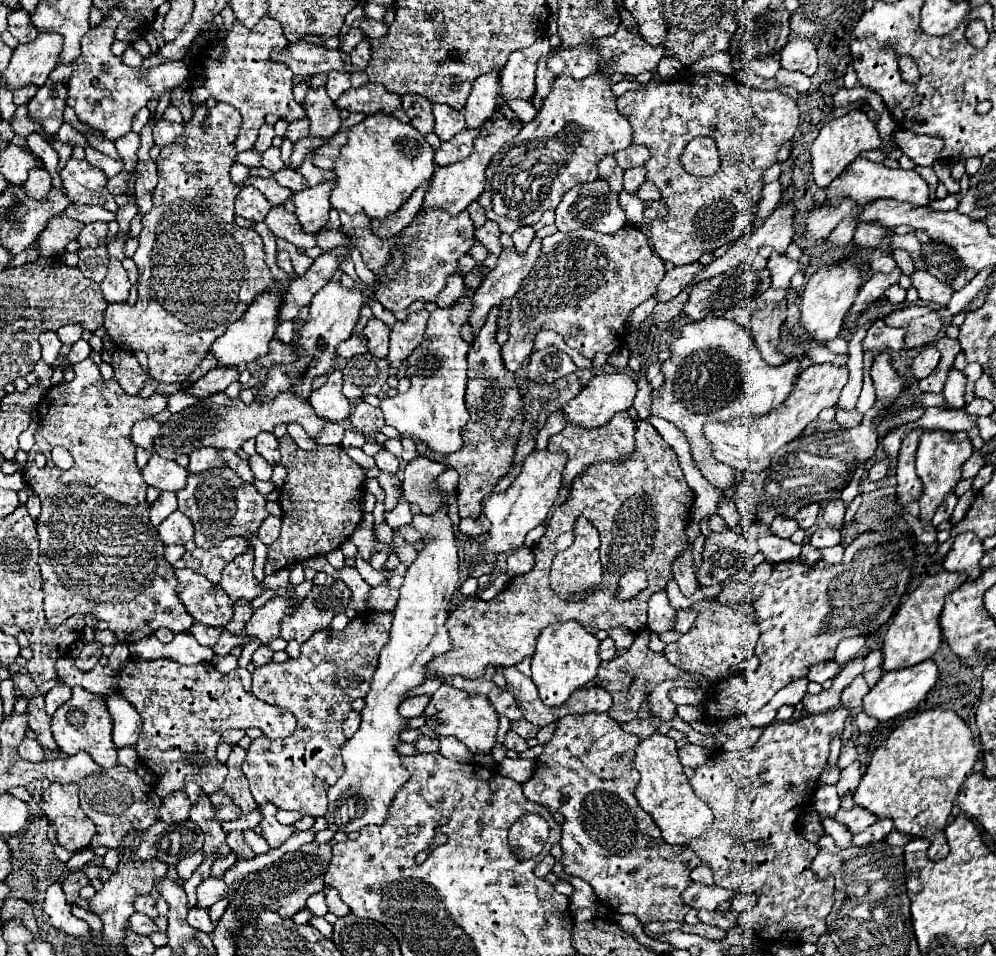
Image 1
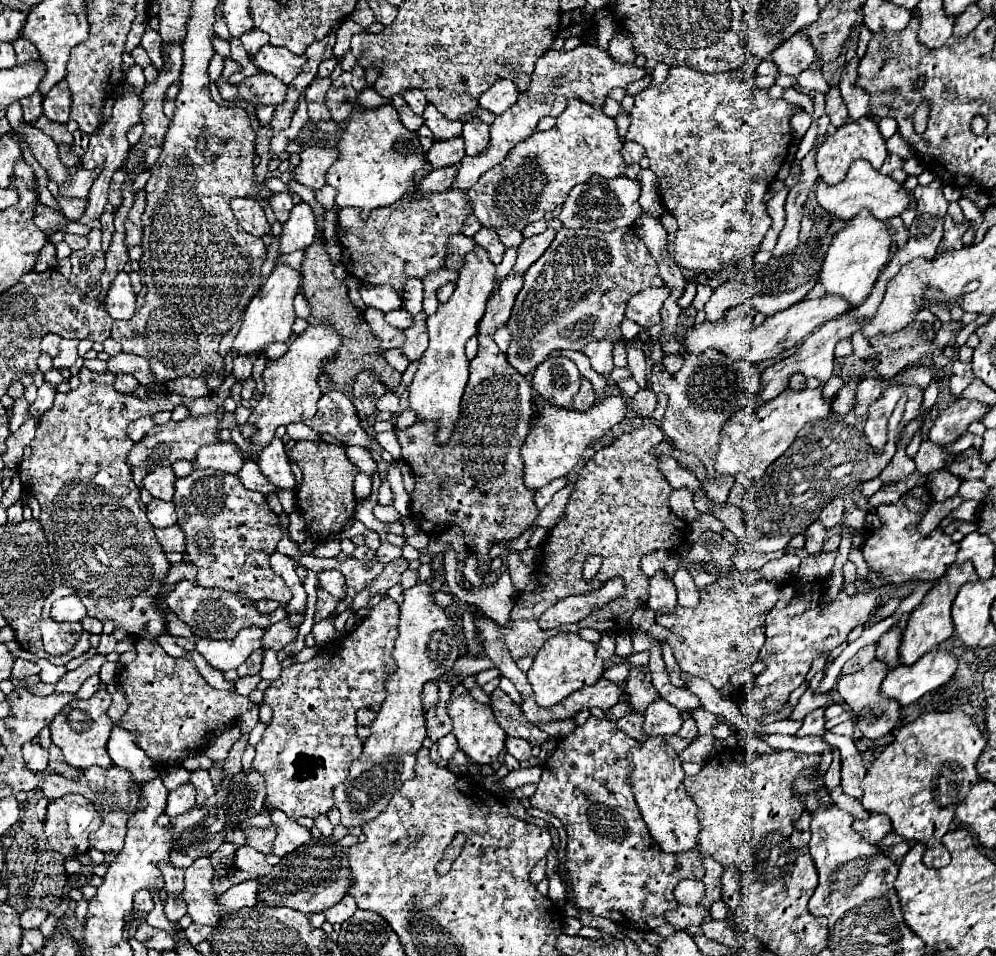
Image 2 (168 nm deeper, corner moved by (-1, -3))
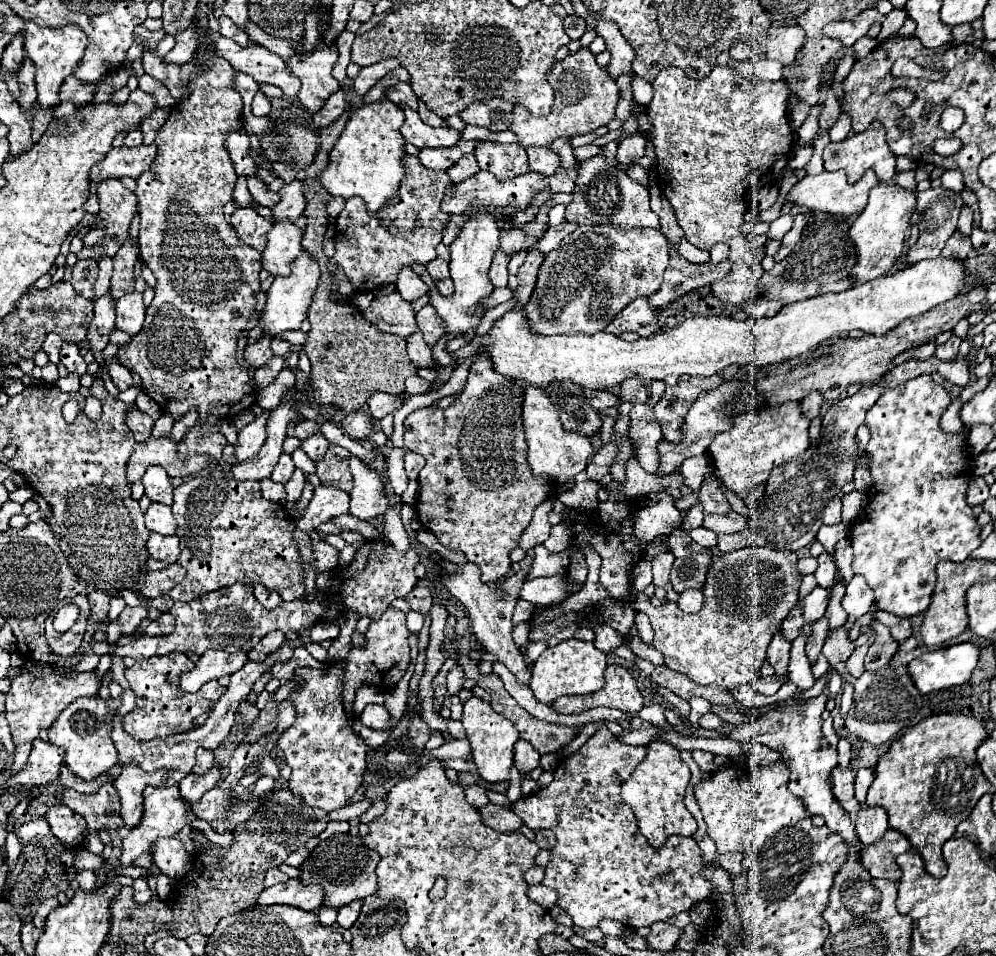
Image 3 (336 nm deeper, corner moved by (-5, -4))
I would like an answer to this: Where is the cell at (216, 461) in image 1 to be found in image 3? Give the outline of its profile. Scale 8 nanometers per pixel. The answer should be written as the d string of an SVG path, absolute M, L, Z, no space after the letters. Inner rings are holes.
M264 411L262 415L258 415L250 425L246 425L240 433L238 433L238 447L236 447L236 457L238 461L246 461L246 459L252 459L264 439L266 439L266 419L270 417L270 411Z

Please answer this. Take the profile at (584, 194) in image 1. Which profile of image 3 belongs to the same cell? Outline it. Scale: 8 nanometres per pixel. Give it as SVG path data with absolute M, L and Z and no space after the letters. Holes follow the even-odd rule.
M604 153L582 161L578 167L578 179L574 187L574 199L566 207L566 221L576 221L578 225L612 225L618 229L632 229L632 227L654 227L660 229L658 215L650 209L648 203L648 189L630 181L626 171L618 167L610 167L606 163Z

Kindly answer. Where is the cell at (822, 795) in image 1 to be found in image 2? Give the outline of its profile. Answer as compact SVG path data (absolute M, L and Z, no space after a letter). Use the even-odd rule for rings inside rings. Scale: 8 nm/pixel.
M838 750L834 752L834 760L826 772L826 788L834 790L836 786L840 786L840 754L838 754Z

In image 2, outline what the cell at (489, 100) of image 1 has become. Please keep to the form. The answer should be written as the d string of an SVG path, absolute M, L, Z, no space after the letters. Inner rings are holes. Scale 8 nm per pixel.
M468 118L464 122L462 138L466 144L466 154L480 154L488 144L488 124L480 118Z

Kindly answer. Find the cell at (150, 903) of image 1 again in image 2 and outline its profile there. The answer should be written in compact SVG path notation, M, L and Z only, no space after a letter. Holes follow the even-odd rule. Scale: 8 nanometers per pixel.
M142 890L140 894L134 896L134 908L140 910L140 912L144 912L144 914L148 914L148 912L154 910L154 900L152 900L152 896L150 896L148 890Z

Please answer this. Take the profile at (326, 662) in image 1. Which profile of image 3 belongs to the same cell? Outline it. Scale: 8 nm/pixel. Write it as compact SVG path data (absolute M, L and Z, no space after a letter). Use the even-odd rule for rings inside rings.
M388 609L378 621L372 621L366 631L366 647L354 647L344 661L330 663L328 673L318 669L298 669L294 681L306 681L304 687L290 695L296 707L294 725L278 739L286 763L292 767L290 791L304 799L310 807L334 811L344 807L362 783L366 767L366 743L352 731L354 695L364 683L376 685L382 691L392 689L408 669L406 615L396 609Z

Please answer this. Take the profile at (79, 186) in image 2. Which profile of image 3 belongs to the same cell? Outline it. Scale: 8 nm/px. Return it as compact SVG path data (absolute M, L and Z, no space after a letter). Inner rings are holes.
M156 143L140 145L140 147L120 147L112 149L94 169L92 169L92 181L104 181L108 177L120 179L120 177L134 177L138 179L144 171L150 169L154 157L156 157Z

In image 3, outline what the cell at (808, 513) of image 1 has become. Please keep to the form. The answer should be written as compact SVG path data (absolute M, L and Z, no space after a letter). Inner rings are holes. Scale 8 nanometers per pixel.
M822 553L818 557L818 569L814 573L818 585L824 589L830 589L834 585L834 573L836 573L836 565L834 565L832 557L828 553Z

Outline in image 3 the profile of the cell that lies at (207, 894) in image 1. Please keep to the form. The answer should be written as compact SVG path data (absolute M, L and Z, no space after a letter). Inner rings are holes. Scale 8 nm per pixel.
M288 879L286 883L268 887L260 893L258 905L292 905L298 909L314 911L322 907L324 891L318 885L304 885L300 879Z

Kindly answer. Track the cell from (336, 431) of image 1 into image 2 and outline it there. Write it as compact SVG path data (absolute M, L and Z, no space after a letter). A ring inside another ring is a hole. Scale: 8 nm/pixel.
M296 422L296 424L290 424L286 426L286 434L294 440L312 440L312 442L318 442L320 440L320 434L310 430L304 422Z

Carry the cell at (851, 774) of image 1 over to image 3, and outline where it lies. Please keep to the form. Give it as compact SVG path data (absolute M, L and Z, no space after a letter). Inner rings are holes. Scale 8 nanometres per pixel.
M860 769L856 773L856 783L854 783L854 789L856 789L856 799L860 805L864 805L866 801L866 793L868 793L868 787L872 785L874 781L874 771L872 769Z

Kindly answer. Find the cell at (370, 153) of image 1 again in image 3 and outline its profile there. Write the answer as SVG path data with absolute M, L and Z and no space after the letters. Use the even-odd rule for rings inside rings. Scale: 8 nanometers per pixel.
M380 99L376 103L364 103L356 111L352 111L342 135L334 143L328 159L328 167L320 175L320 185L330 195L340 195L350 199L354 195L362 197L368 211L374 213L390 199L396 197L398 185L404 175L402 157L404 153L404 139L400 127L404 123L404 111L400 105L392 103L390 99Z

